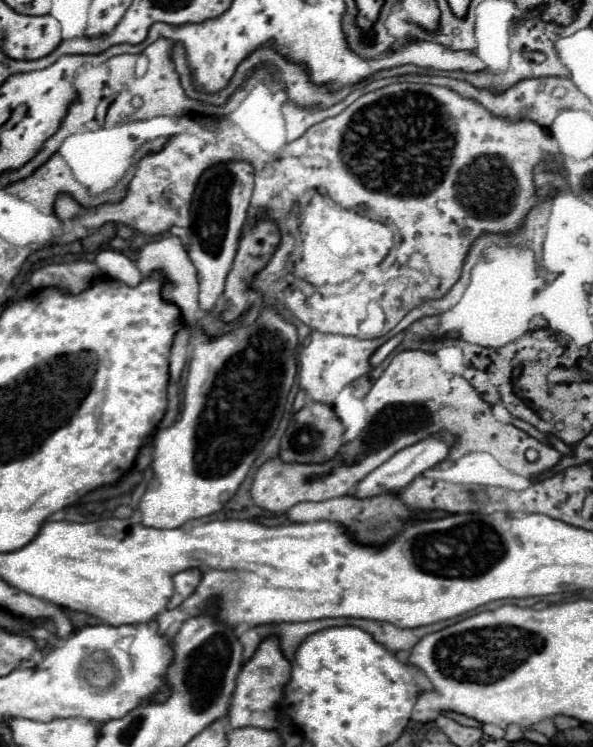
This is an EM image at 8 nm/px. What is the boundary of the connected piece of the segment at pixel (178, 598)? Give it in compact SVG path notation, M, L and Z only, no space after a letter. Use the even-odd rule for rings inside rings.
M189 569L189 571L181 571L173 577L173 583L175 583L175 595L171 597L169 601L169 607L177 607L181 601L185 601L197 587L201 575L197 569Z

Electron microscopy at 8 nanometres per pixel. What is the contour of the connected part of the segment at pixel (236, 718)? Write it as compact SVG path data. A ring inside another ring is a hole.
M263 641L263 645L259 645L259 653L255 653L255 657L251 657L251 661L245 663L243 669L239 671L237 689L233 693L231 709L227 715L229 725L233 729L259 727L275 731L279 727L279 717L273 713L273 709L281 703L283 687L289 681L289 671L291 663L283 657L283 653L279 653L279 645L275 645L275 641Z

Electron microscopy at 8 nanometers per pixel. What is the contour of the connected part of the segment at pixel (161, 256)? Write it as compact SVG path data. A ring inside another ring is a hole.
M171 235L159 239L159 241L153 241L153 243L145 245L145 247L139 251L139 257L137 257L135 263L137 263L139 271L143 273L143 277L153 275L155 271L159 271L159 273L163 275L163 279L165 279L165 283L163 283L163 287L161 287L163 299L169 301L169 303L175 303L175 305L181 309L183 319L193 325L193 323L195 323L195 313L197 313L197 309L199 309L199 305L197 305L199 285L197 285L195 267L191 265L191 259L189 259L189 255L185 253L181 241L179 241L177 237L171 237Z

